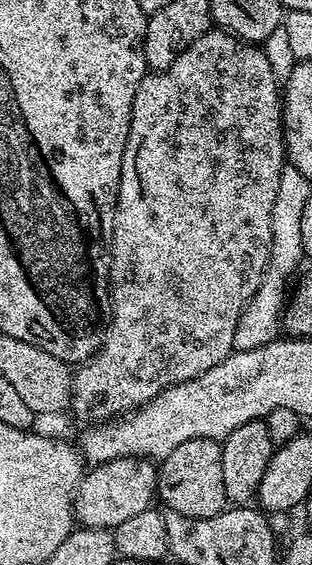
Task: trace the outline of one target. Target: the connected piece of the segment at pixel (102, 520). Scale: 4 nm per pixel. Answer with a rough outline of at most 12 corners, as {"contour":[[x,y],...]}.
{"contour":[[112,459],[77,487],[81,527],[115,529],[154,506],[158,464]]}

